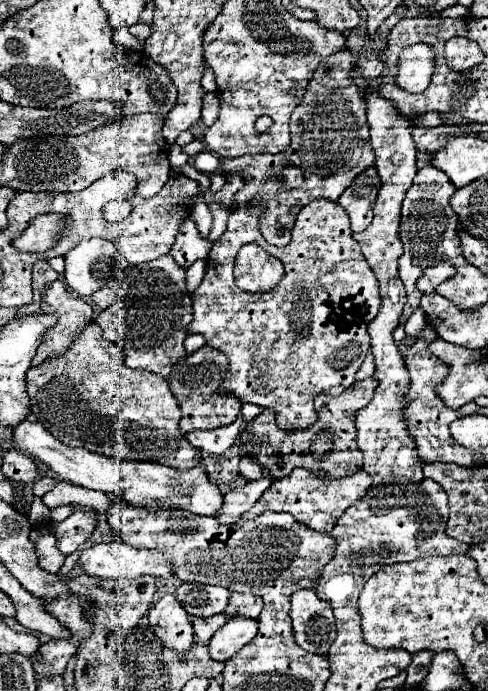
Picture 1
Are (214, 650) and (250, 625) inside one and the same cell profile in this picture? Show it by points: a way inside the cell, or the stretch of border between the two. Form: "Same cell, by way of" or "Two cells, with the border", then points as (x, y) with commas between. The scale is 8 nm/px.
Same cell, by way of (214, 649)

